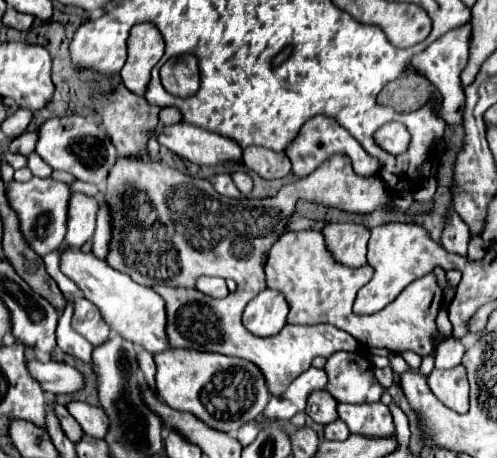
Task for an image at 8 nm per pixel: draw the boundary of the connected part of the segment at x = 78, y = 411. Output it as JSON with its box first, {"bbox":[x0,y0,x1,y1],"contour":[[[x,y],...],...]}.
{"bbox":[69,403,109,439],"contour":[[[69,403],[69,413],[77,419],[77,423],[81,423],[83,431],[95,439],[103,439],[109,431],[109,419],[105,415],[105,411],[101,411],[99,407],[93,405],[85,405],[85,403]]]}

